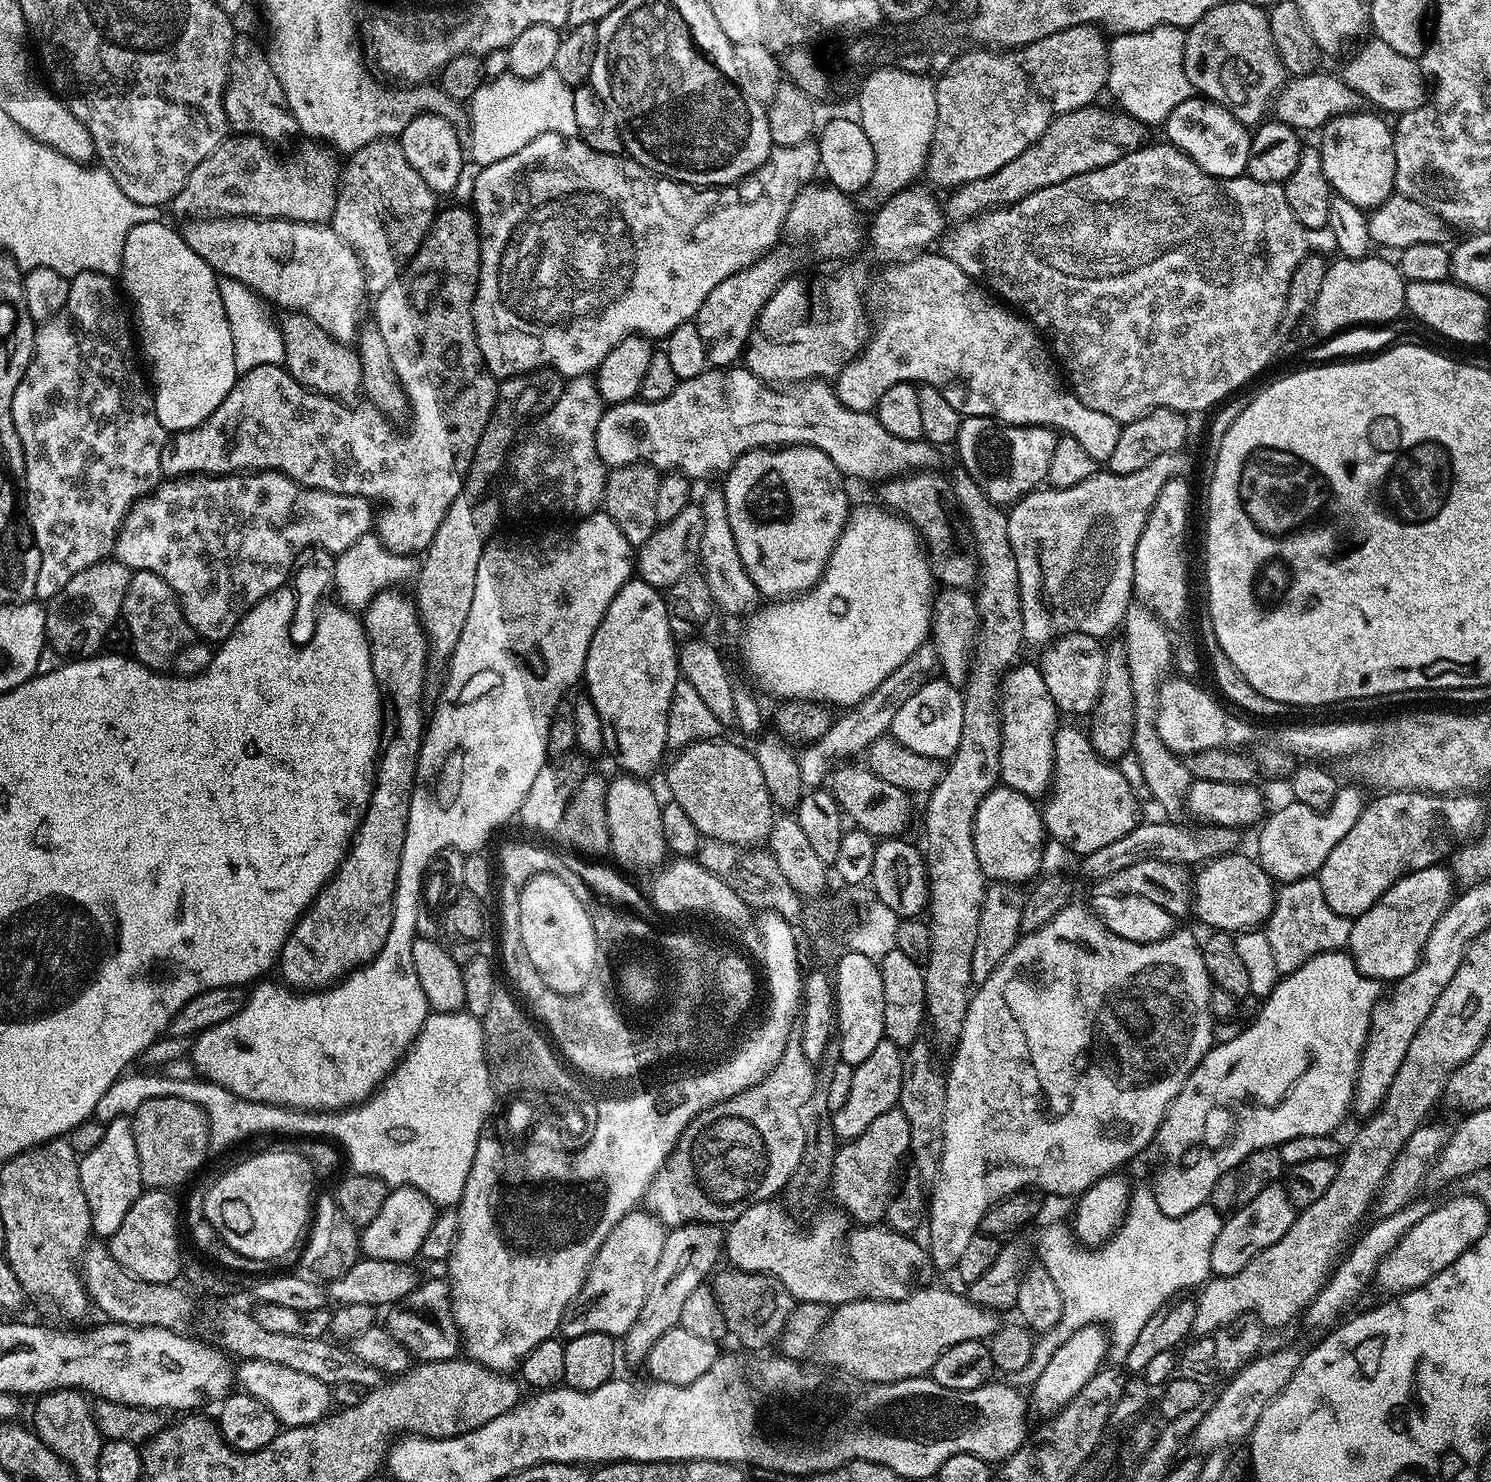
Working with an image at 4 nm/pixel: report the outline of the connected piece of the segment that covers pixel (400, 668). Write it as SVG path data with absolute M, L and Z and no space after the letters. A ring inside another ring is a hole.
M389 590L380 592L368 603L368 607L363 609L362 619L366 627L369 637L369 644L372 647L372 669L374 670L378 680L382 681L383 689L390 697L390 708L396 711L396 725L392 728L392 737L387 737L386 743L383 745L382 753L378 761L378 769L376 772L376 787L372 791L372 801L368 804L368 810L364 815L364 821L360 824L360 829L356 832L355 839L352 840L348 849L347 856L344 857L340 864L340 869L333 874L332 879L324 885L323 891L313 900L311 908L301 916L300 921L294 926L294 930L286 938L286 942L280 951L278 961L278 972L281 972L283 983L293 990L323 990L332 987L333 984L341 981L344 977L356 971L358 968L364 967L372 961L375 956L380 953L382 946L386 942L386 934L390 934L390 926L392 925L392 903L396 897L396 879L398 878L398 870L400 869L400 859L402 858L402 846L406 838L406 822L410 814L410 800L412 798L412 787L416 785L416 767L418 766L418 754L420 753L420 742L424 739L424 730L426 727L426 717L420 709L420 703L423 702L424 696L424 672L426 673L426 663L428 661L428 640L424 637L424 628L420 624L420 618L416 614L415 603L411 599L403 600L399 596L399 591Z

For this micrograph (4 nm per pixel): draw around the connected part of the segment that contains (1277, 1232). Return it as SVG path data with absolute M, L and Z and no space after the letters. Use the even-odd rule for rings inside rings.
M1277 1182L1266 1186L1258 1198L1250 1198L1250 1202L1239 1205L1221 1223L1218 1238L1214 1238L1214 1246L1210 1250L1210 1266L1212 1276L1233 1276L1238 1274L1262 1250L1274 1246L1286 1230L1295 1222L1298 1210L1290 1202L1283 1183Z

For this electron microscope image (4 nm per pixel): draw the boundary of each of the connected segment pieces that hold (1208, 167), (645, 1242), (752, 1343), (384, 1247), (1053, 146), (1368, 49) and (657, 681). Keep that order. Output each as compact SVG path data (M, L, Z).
M1196 94L1191 99L1175 106L1174 110L1162 124L1167 143L1184 152L1206 174L1217 180L1233 180L1236 176L1245 175L1248 171L1252 132L1230 110L1212 100L1206 100Z
M633 1210L624 1215L622 1222L610 1230L606 1242L602 1242L596 1251L582 1282L582 1290L578 1290L562 1314L559 1335L573 1340L582 1334L601 1332L613 1338L623 1338L630 1326L634 1326L638 1310L642 1310L642 1302L646 1302L646 1290L654 1274L654 1266L658 1266L665 1235L664 1223L647 1210Z
M731 1266L725 1269L725 1272L715 1273L710 1287L722 1306L729 1333L733 1337L736 1335L745 1344L745 1349L766 1347L775 1336L777 1339L783 1333L784 1323L794 1307L792 1295L778 1278L766 1272L743 1272Z
M396 1186L391 1189L382 1202L382 1210L360 1232L360 1251L369 1260L382 1262L412 1262L420 1256L422 1242L430 1234L438 1215L437 1205L418 1188Z
M1096 107L1079 108L1056 117L1032 145L1022 150L1018 158L1006 162L1002 170L994 170L994 174L986 178L960 185L949 195L952 197L948 204L946 200L947 215L971 218L993 208L1015 204L1046 186L1061 184L1078 174L1110 166L1110 162L1118 162L1118 158L1145 147L1149 125L1123 110L1111 112L1108 108Z
M1372 38L1372 41L1345 66L1342 78L1367 103L1369 100L1378 107L1375 109L1384 114L1418 110L1418 106L1422 106L1430 95L1429 81L1419 63L1411 56L1398 54L1394 46L1386 46L1386 42L1379 38Z
M639 578L626 581L622 586L622 590L618 590L618 594L614 594L614 602L610 602L610 606L606 610L602 622L598 622L598 630L594 630L594 638L590 638L590 650L586 654L582 677L583 687L588 687L588 692L586 692L587 699L591 700L594 710L598 710L598 718L602 718L602 734L604 735L604 747L607 755L610 754L616 759L616 764L620 767L619 771L621 773L637 778L648 778L648 775L659 766L660 759L663 758L664 752L666 753L666 749L668 748L670 702L674 694L674 686L679 679L681 679L681 674L678 663L678 644L670 630L668 605L665 597L662 595L661 589L650 586L646 581Z

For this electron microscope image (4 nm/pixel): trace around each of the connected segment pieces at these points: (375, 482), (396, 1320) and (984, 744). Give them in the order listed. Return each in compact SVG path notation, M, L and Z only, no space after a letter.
M441 207L436 213L435 220L432 221L432 228L426 235L424 241L421 242L419 250L412 255L412 259L408 261L403 272L394 282L390 282L390 286L386 286L386 290L382 290L376 297L376 313L374 319L379 328L384 329L384 337L386 338L386 346L390 346L390 358L396 363L398 370L398 378L400 385L404 388L405 394L408 396L408 406L410 409L410 421L412 420L412 429L409 430L408 436L396 436L396 432L391 428L389 417L385 416L383 412L373 406L365 406L366 408L352 408L356 406L349 406L347 403L331 400L328 396L323 396L321 392L314 392L310 388L304 388L299 384L294 377L292 377L287 368L279 365L260 365L255 366L249 372L243 373L237 379L236 385L230 390L230 394L226 394L226 398L222 398L222 402L218 406L218 410L214 410L214 414L210 414L210 418L206 418L197 428L191 428L185 432L177 432L171 438L165 439L164 449L162 450L162 462L160 463L160 471L165 477L175 478L178 476L189 476L191 474L243 474L249 470L263 470L265 472L281 472L284 476L289 476L291 480L296 481L297 484L305 488L321 488L327 492L337 492L343 496L365 496L370 502L377 502L376 500L385 500L388 503L388 536L386 535L386 543L390 551L394 554L402 554L403 556L416 556L423 553L430 546L430 542L434 538L434 534L438 534L438 526L442 526L442 518L446 518L446 510L450 510L450 502L454 502L454 498L458 498L458 490L462 490L462 482L466 478L466 474L470 470L470 462L474 458L474 446L478 446L478 438L482 438L482 430L486 430L486 422L492 413L492 407L496 404L496 390L498 387L497 377L493 376L488 371L488 367L484 364L482 354L478 350L478 342L476 341L476 331L474 330L474 322L472 321L472 299L476 297L476 283L480 281L480 234L476 222L476 213L471 207L465 208L444 208Z
M425 1279L413 1292L406 1294L406 1298L391 1305L387 1312L387 1330L408 1351L409 1357L420 1362L457 1359L462 1337L452 1313L452 1294L447 1279Z
M959 474L960 476L951 477L950 483L952 492L956 495L956 502L959 511L968 519L968 528L972 531L972 540L976 543L974 547L975 555L978 557L979 572L978 572L978 591L975 593L976 605L980 611L980 635L976 639L976 646L974 649L974 659L972 666L968 671L968 683L962 689L964 697L964 705L962 706L962 738L958 738L958 746L956 747L956 755L951 757L944 770L944 777L942 782L938 782L938 786L934 791L927 793L926 800L928 805L924 808L924 838L928 841L928 848L926 847L926 863L928 865L928 891L930 893L930 913L932 912L932 920L930 919L930 927L932 930L932 948L928 952L928 958L923 965L924 981L926 982L926 1020L930 1025L932 1024L932 1032L941 1040L942 1043L948 1046L955 1045L962 1034L962 1026L966 1022L966 1010L968 1009L968 1001L970 999L970 989L973 987L971 980L971 966L970 958L974 958L974 942L978 938L978 918L982 914L982 902L984 901L984 893L986 891L986 877L982 866L978 862L978 854L974 846L974 822L978 814L978 806L982 802L982 798L986 798L986 794L991 792L993 788L1001 783L1000 779L1000 747L1002 746L1002 726L1000 725L1000 718L1002 715L1002 678L1007 676L1017 664L1021 663L1022 656L1020 651L1026 648L1026 641L1024 638L1024 623L1022 622L1022 610L1020 609L1020 583L1018 582L1018 562L1014 558L1014 550L1010 546L1010 530L1008 529L1008 512L1005 511L1001 505L996 504L991 498L982 490L982 486L978 486L978 482L974 482L974 478L970 478L967 474Z

